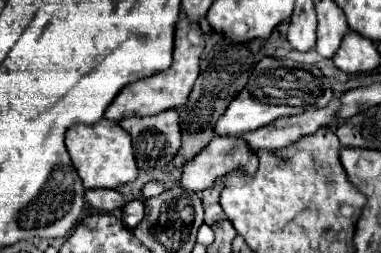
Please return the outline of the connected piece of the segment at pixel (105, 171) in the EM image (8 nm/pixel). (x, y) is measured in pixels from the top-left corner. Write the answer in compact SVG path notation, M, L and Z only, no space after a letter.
M100 120L92 126L74 124L66 132L66 148L70 152L72 164L84 182L84 188L118 188L122 184L134 182L138 168L132 154L132 140L120 124L110 120Z

